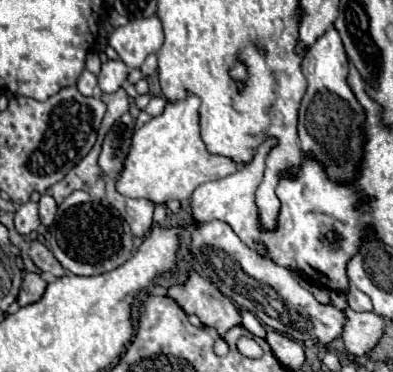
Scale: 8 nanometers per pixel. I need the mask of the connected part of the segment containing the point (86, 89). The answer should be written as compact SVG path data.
M83 71L81 77L79 77L79 81L77 81L77 89L79 89L83 95L89 97L95 87L97 87L97 77L95 77L91 71Z

